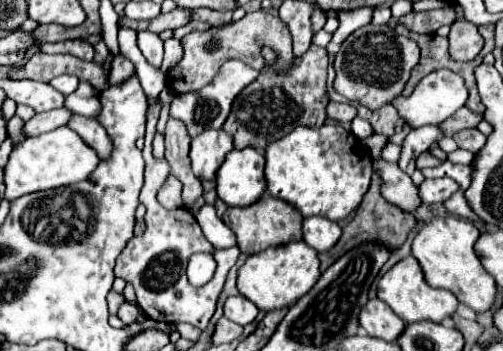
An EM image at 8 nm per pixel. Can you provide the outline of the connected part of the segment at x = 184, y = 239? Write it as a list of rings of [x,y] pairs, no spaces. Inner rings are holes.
[[[160,104],[158,106],[148,106],[148,124],[146,124],[146,142],[144,142],[144,160],[146,160],[146,172],[144,172],[144,188],[140,192],[140,202],[146,206],[146,230],[142,236],[134,236],[126,248],[122,250],[122,254],[116,260],[116,276],[124,278],[126,282],[132,282],[136,288],[136,298],[138,298],[138,306],[144,310],[144,314],[152,320],[158,322],[168,322],[168,324],[176,324],[176,322],[188,322],[200,330],[206,330],[214,310],[216,310],[216,302],[218,296],[222,292],[224,280],[228,270],[236,264],[240,250],[238,248],[226,248],[226,250],[216,250],[214,246],[210,246],[210,242],[206,242],[206,236],[202,234],[196,218],[186,210],[186,208],[178,208],[178,210],[166,210],[158,200],[156,194],[158,190],[164,186],[166,178],[170,176],[170,166],[166,160],[158,160],[152,154],[152,138],[156,132],[156,122],[158,122],[158,114],[160,114]],[[194,252],[212,252],[218,268],[214,278],[202,286],[202,288],[194,288],[188,278],[186,278],[186,258]]]

